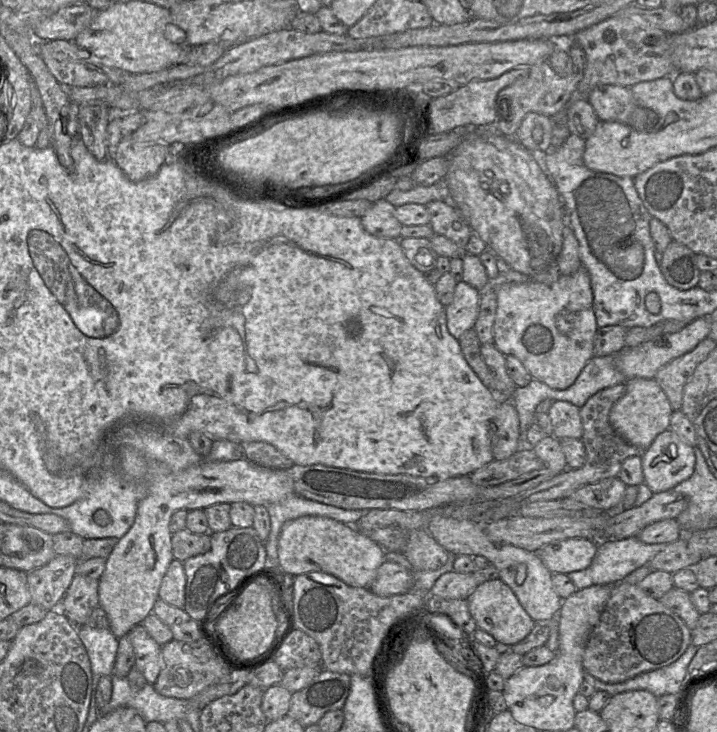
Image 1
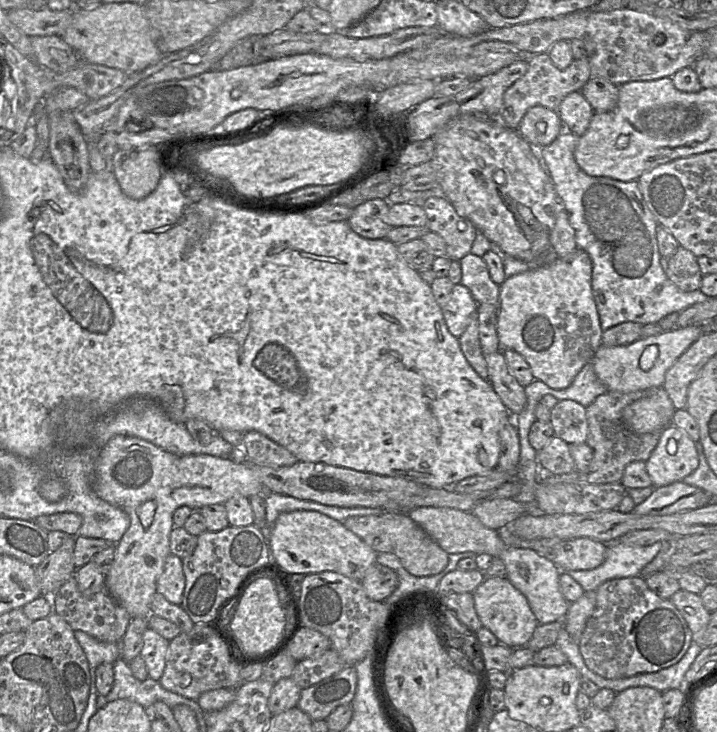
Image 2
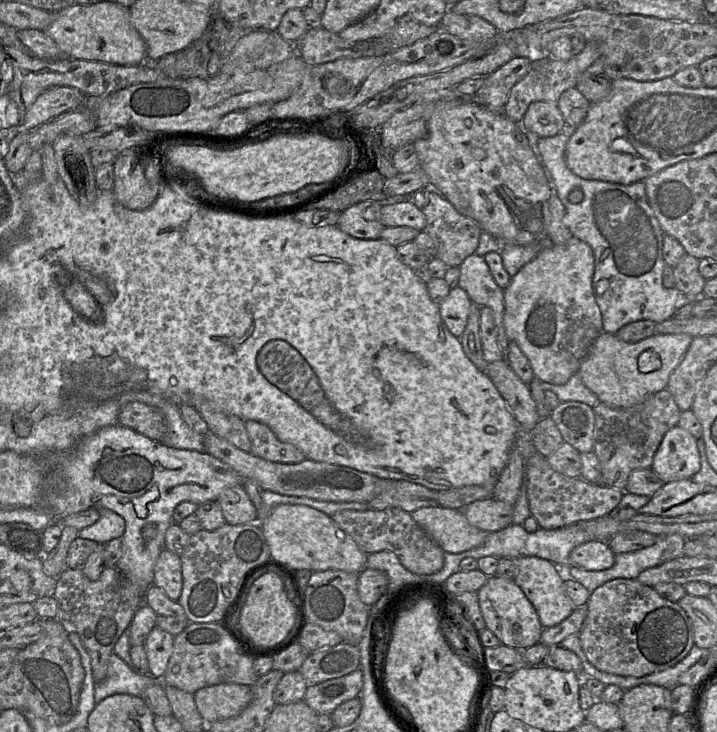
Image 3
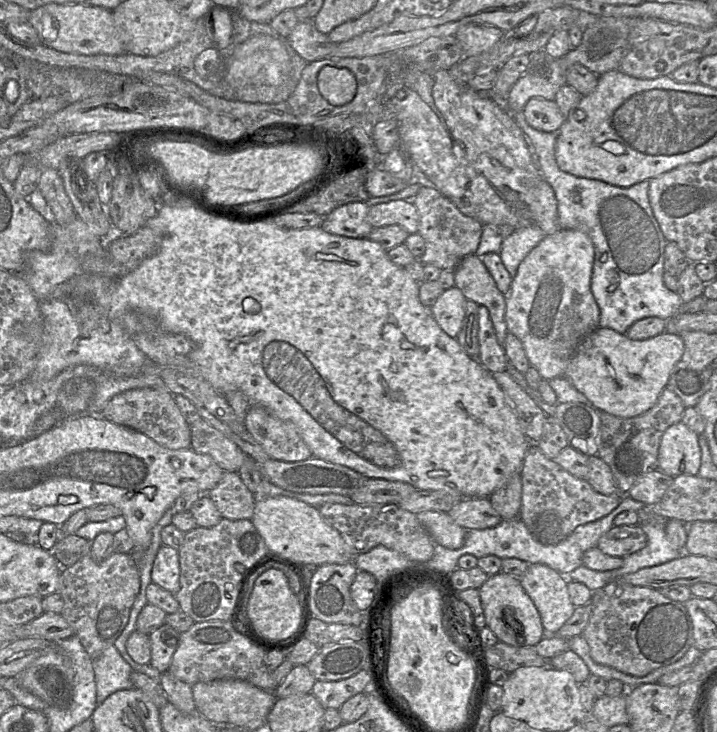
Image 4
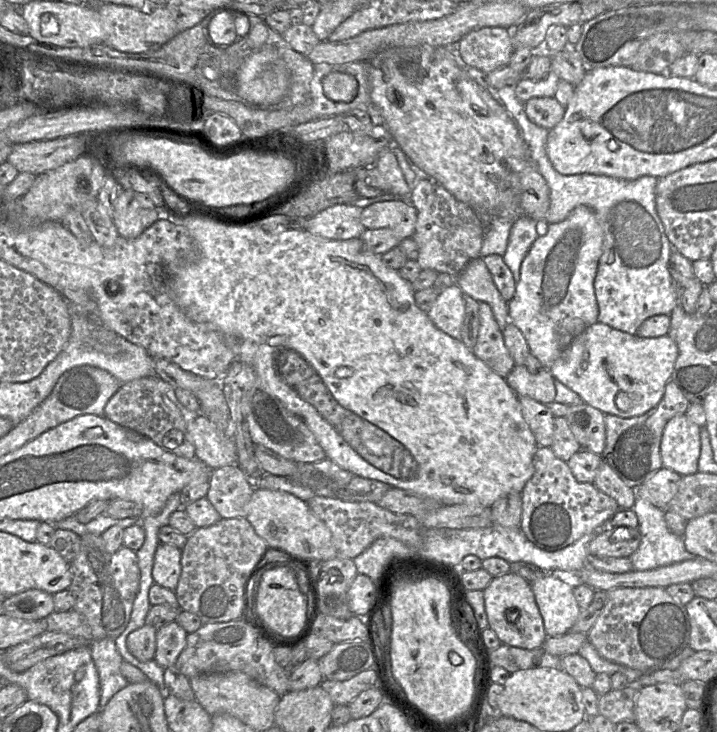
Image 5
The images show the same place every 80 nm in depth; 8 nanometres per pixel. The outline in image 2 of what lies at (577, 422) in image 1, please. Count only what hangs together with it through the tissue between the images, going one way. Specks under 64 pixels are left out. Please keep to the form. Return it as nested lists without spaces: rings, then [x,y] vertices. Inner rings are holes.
[[[570,399],[558,401],[551,409],[551,425],[555,436],[566,443],[586,443],[589,426],[586,407],[580,403]]]

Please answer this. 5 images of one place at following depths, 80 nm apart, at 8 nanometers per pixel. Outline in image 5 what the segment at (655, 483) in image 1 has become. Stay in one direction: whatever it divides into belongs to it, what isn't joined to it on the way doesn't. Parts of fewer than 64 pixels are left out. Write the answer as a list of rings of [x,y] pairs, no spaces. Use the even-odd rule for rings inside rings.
[[[685,414],[670,419],[663,431],[660,454],[663,467],[681,476],[698,472],[701,427]]]

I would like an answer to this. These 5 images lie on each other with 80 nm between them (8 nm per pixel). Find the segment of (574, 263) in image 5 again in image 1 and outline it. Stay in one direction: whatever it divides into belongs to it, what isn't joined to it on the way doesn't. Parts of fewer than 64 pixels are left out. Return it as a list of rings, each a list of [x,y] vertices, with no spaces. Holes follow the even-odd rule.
[[[583,265],[573,274],[561,274],[550,284],[537,281],[512,283],[499,280],[493,343],[505,356],[517,357],[534,379],[549,387],[563,390],[575,382],[587,362],[594,357],[594,338],[597,329],[591,279]]]

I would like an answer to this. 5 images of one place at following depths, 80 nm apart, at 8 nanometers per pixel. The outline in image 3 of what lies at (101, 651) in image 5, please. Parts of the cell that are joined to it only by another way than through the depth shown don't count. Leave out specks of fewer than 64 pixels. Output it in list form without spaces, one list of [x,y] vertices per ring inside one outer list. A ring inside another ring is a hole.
[[[112,653],[108,661],[106,678],[101,682],[94,682],[94,702],[97,705],[106,697],[114,694],[128,694],[141,697],[143,691],[155,683],[162,684],[165,691],[166,684],[162,683],[162,679],[156,679],[150,674],[140,673],[134,668],[130,668],[121,658]]]

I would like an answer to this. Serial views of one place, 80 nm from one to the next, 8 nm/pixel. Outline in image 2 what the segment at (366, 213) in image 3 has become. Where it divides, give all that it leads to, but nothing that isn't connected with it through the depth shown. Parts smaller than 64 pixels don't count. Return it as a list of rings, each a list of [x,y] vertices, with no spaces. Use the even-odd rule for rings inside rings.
[[[371,199],[353,209],[348,219],[351,229],[367,239],[385,239],[393,228],[386,223],[390,206],[384,199]]]

